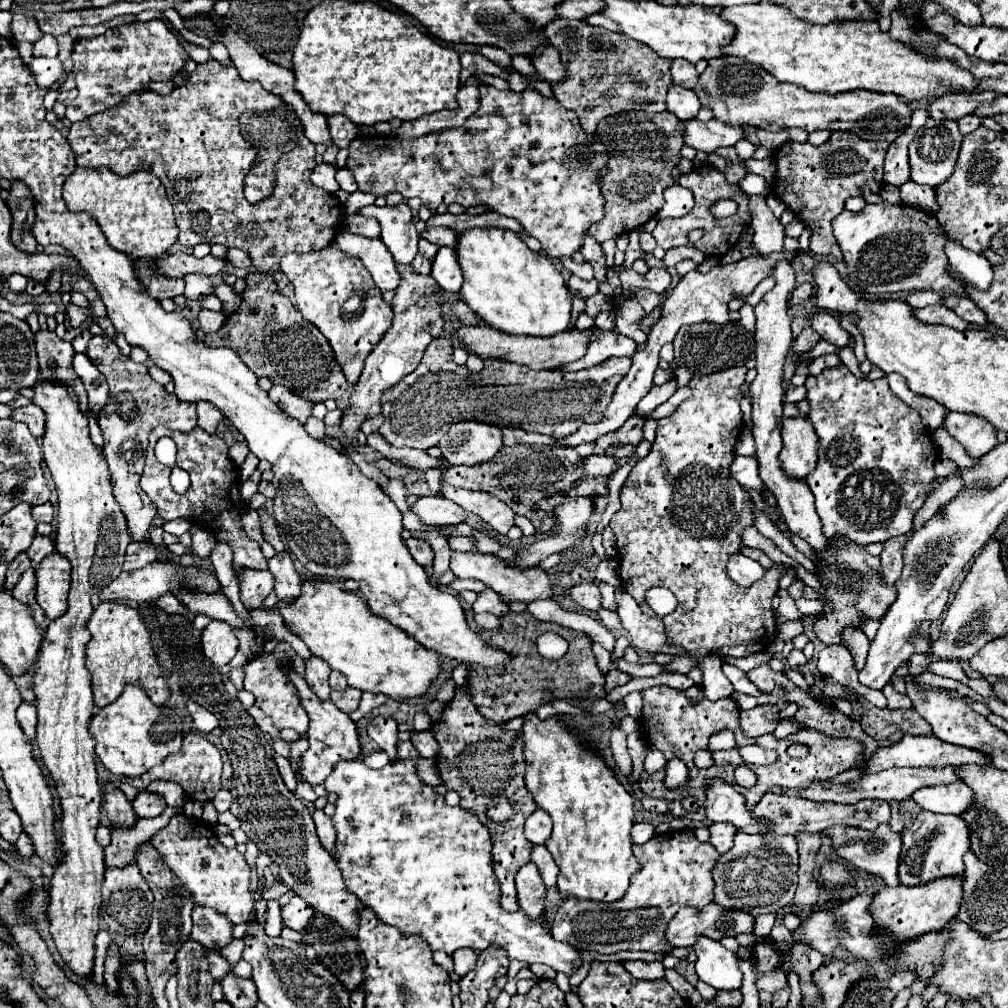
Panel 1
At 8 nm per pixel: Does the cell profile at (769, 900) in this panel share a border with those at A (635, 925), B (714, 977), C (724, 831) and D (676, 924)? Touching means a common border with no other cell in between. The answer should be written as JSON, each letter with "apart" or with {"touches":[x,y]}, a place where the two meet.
{"A":{"touches":[712,878]},"B":"apart","C":{"touches":[732,843]},"D":{"touches":[733,908]}}

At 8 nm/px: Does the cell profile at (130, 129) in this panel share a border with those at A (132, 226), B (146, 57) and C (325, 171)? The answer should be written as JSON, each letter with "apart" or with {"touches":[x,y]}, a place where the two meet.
{"A":{"touches":[149,172]},"B":{"touches":[111,107]},"C":{"touches":[315,184]}}

